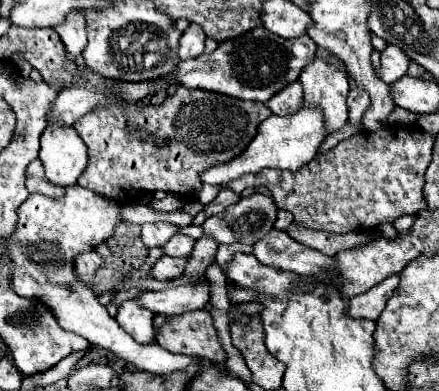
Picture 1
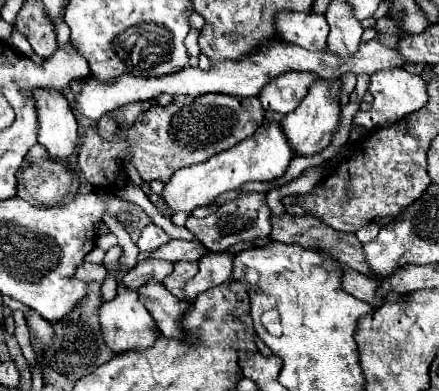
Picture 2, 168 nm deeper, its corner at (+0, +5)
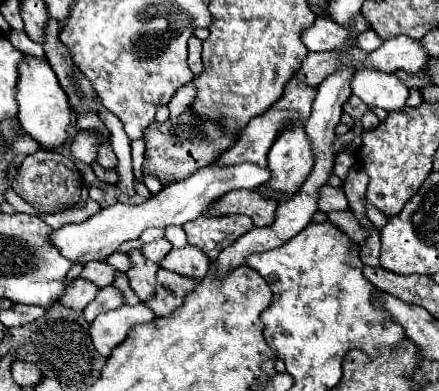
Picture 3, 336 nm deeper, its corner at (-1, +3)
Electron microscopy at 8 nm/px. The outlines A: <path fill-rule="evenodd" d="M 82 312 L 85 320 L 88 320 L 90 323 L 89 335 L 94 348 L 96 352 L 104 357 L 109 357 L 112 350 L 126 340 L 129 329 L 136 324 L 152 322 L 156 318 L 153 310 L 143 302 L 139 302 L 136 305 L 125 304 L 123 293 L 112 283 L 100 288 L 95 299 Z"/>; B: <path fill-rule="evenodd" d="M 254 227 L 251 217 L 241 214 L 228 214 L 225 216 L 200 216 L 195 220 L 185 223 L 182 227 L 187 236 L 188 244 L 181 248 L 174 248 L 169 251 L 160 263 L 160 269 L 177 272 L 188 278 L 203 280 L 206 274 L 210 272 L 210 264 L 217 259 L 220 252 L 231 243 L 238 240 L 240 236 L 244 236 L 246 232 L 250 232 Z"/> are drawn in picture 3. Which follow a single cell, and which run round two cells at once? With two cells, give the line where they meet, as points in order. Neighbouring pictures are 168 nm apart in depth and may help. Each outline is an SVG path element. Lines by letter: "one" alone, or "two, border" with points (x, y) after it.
A: two, border (123, 302), (119, 307), (103, 311), (89, 322)
B: two, border (188, 244), (196, 245), (212, 261)

